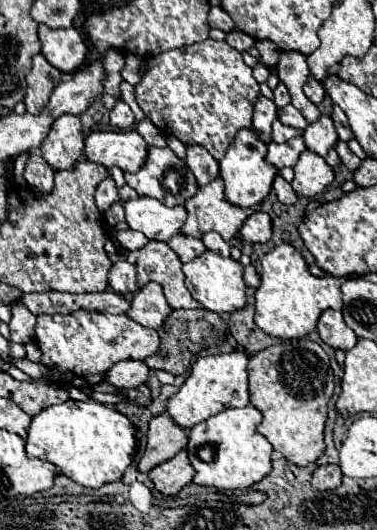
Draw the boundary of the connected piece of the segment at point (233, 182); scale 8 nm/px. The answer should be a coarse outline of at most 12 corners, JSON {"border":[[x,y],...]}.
{"border":[[252,129],[236,133],[220,165],[224,197],[252,209],[276,169]]}

